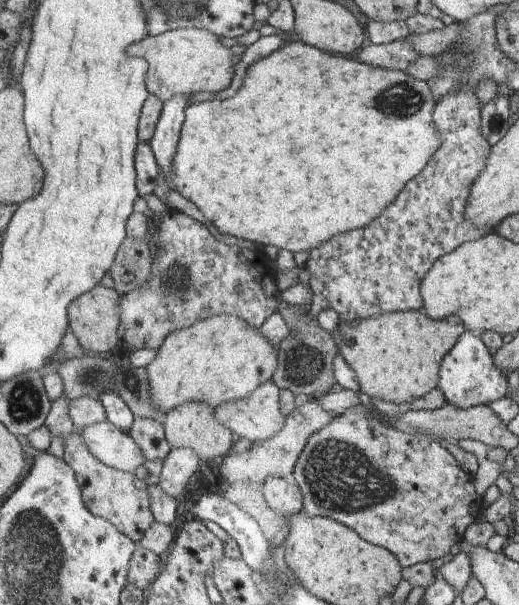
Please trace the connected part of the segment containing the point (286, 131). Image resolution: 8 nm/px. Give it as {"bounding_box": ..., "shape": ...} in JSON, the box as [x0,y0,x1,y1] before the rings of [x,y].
{"bounding_box":[172,38,443,253],"shape":[[[293,38],[282,49],[252,65],[247,71],[244,85],[236,95],[196,102],[186,108],[185,122],[174,158],[172,189],[194,203],[220,233],[251,240],[256,245],[274,245],[291,253],[311,252],[336,236],[368,227],[385,212],[386,207],[396,201],[407,183],[422,173],[443,144],[443,135],[435,124],[436,106],[437,99],[431,85],[406,70],[373,66],[357,60],[355,56],[331,54]]]}

